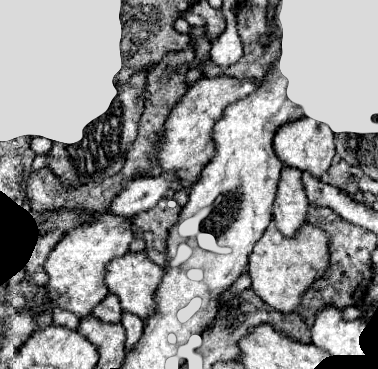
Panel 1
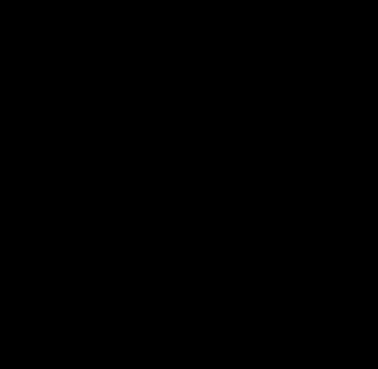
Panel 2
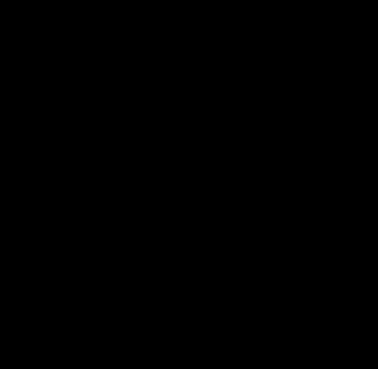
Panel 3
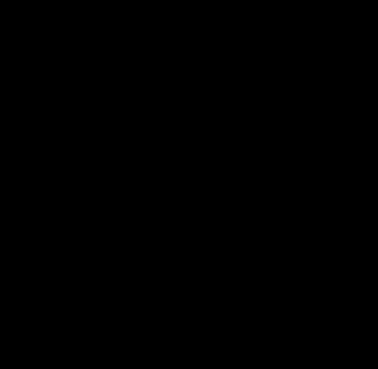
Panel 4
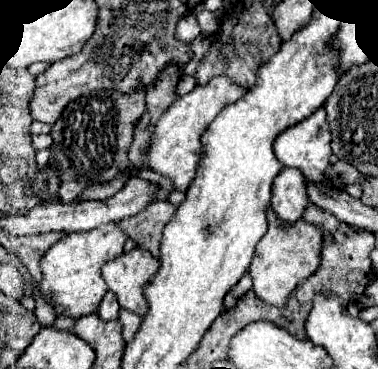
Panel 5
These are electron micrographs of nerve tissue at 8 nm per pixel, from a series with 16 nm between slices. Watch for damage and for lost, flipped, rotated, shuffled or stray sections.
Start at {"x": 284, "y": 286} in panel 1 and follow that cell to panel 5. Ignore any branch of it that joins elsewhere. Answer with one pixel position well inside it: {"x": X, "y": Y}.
{"x": 283, "y": 258}

